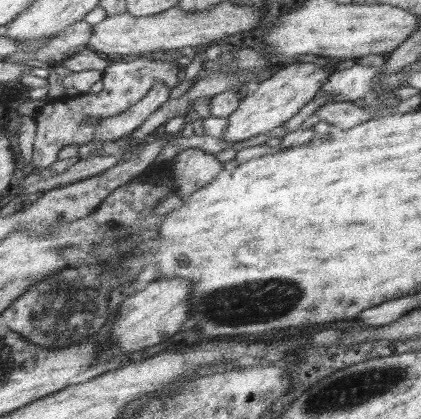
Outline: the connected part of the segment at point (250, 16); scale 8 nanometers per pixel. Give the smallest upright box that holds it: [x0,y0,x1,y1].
[86,1,267,56]

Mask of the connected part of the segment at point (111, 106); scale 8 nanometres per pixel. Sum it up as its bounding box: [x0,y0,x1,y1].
[33,57,179,169]

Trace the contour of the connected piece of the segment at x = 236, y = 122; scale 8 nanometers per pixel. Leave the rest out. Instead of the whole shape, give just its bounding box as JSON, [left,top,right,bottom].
[221,61,327,144]

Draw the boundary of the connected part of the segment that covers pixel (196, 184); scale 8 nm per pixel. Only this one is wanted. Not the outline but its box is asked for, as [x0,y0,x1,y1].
[170,148,223,198]

